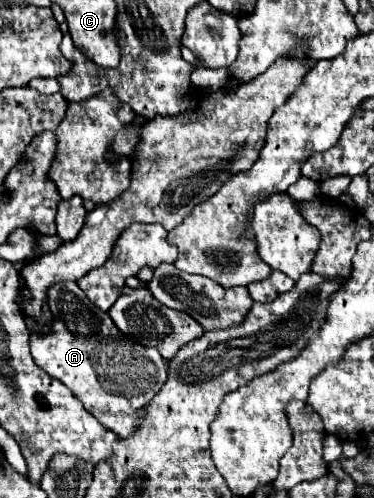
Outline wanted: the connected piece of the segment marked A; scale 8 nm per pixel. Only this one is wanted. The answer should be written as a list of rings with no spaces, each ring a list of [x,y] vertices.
[[[73,281],[57,283],[49,289],[49,309],[53,313],[53,325],[47,335],[41,335],[37,325],[33,325],[31,319],[27,321],[27,327],[31,331],[31,355],[33,355],[35,363],[41,369],[45,369],[49,375],[59,379],[63,385],[67,385],[73,391],[73,395],[83,403],[83,407],[91,415],[95,415],[101,425],[105,425],[105,429],[113,431],[119,437],[129,437],[135,431],[135,427],[141,423],[139,407],[143,407],[147,401],[151,401],[153,395],[159,393],[161,385],[167,379],[163,357],[153,347],[143,347],[137,341],[129,341],[113,325],[111,317],[107,313],[103,313],[101,309],[97,309],[85,297],[85,293],[79,289],[79,285]]]

